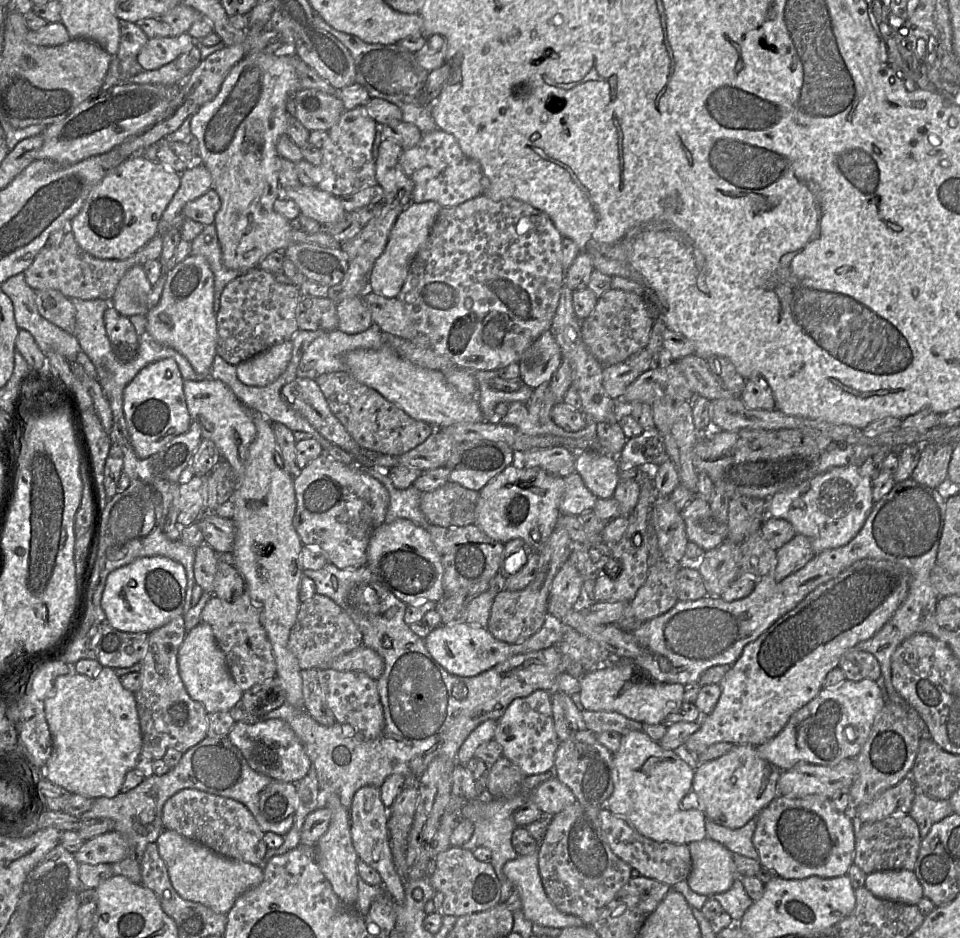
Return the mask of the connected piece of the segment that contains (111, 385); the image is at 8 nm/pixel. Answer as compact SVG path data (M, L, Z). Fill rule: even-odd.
M71 298L70 300L76 309L76 327L73 335L76 336L76 338L78 339L82 351L89 357L91 362L94 364L98 373L98 382L100 383L106 398L110 402L110 406L113 413L113 427L109 434L110 439L114 437L118 427L118 418L120 418L120 408L123 408L124 389L134 379L134 377L147 365L167 358L172 358L177 363L181 376L184 380L199 381L205 378L210 378L210 377L202 377L199 374L197 374L193 369L193 367L191 366L191 364L189 363L189 361L184 356L182 356L176 350L168 346L160 345L154 342L149 338L149 336L146 336L146 338L142 338L141 340L139 340L138 355L133 361L128 363L121 363L115 356L110 340L106 334L106 328L104 322L104 313L110 306L111 301L105 301L101 299L82 300L77 298Z

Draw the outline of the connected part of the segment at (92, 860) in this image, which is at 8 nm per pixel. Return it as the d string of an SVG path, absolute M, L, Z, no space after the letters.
M108 831L93 837L74 853L76 861L87 864L116 863L128 855L128 843L116 831Z

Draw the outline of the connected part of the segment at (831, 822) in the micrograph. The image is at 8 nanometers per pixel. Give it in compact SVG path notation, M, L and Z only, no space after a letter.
M778 795L757 815L753 846L761 866L774 870L783 879L803 879L810 876L833 878L847 875L855 855L855 836L852 820L835 811L831 799L820 795L788 797Z

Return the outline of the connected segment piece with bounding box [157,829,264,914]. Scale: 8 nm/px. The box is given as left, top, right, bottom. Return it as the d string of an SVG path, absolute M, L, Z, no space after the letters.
M164 829L157 845L178 894L185 900L201 903L218 913L227 914L241 894L259 885L264 878L264 872L258 865L222 856L173 830Z

